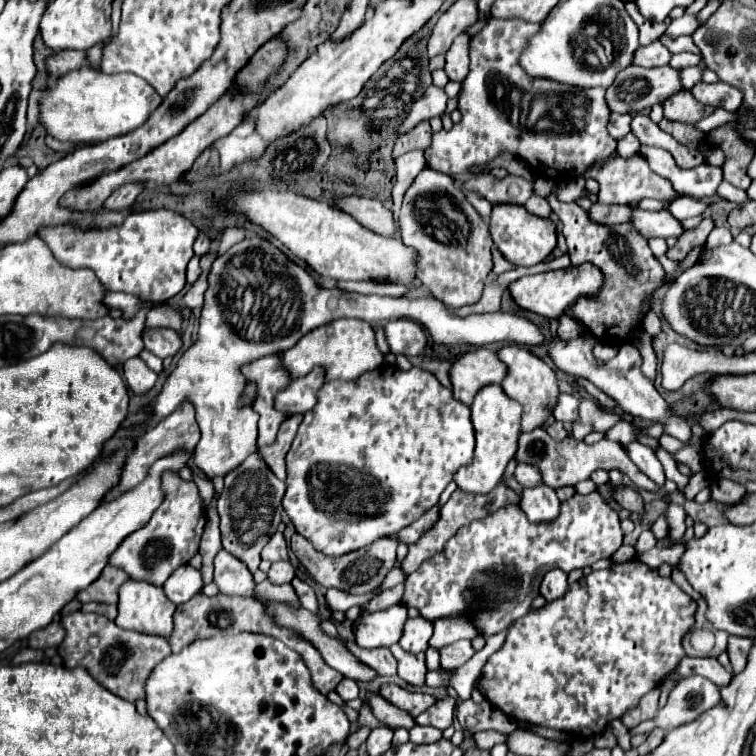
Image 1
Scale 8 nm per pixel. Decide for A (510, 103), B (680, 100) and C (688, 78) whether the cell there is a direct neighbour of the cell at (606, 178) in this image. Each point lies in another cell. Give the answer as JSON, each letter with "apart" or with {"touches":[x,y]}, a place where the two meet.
{"A":{"touches":[589,166]},"B":"apart","C":"apart"}

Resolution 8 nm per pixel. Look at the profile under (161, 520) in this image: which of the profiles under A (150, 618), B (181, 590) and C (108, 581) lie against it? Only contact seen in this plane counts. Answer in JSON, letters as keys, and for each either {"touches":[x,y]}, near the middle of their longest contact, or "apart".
{"A":{"touches":[145,580]},"B":{"touches":[173,571]},"C":{"touches":[120,568]}}

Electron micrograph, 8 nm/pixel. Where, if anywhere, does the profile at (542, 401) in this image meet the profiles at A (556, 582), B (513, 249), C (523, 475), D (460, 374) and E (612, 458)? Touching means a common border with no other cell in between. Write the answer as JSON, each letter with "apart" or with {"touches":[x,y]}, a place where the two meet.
{"A":"apart","B":"apart","C":"apart","D":{"touches":[502,365]},"E":{"touches":[533,429]}}

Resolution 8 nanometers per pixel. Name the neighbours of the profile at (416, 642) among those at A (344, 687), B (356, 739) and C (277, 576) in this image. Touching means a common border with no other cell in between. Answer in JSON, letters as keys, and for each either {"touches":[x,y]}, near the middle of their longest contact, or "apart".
{"A":"apart","B":"apart","C":"apart"}

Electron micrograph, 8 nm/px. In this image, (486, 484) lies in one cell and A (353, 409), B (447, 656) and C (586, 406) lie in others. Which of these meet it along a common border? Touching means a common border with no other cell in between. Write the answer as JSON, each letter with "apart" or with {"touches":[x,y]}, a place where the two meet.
{"A":{"touches":[474,442]},"B":"apart","C":"apart"}

